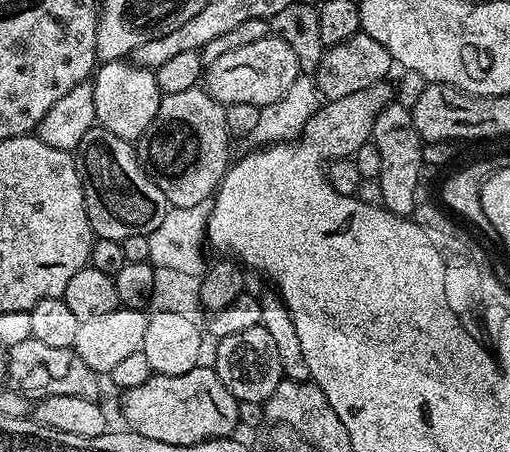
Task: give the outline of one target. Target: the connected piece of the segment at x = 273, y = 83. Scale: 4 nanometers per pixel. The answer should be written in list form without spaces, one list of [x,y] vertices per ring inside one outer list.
[[[271,33],[260,41],[252,41],[252,45],[240,45],[240,49],[224,53],[224,57],[216,57],[205,68],[204,89],[223,105],[251,103],[264,107],[279,100],[299,74],[296,53],[292,53],[286,41]]]

